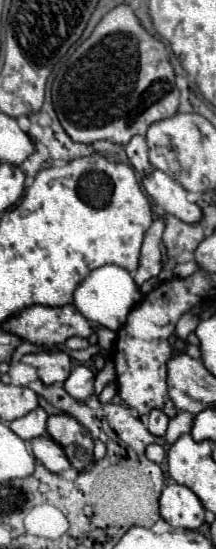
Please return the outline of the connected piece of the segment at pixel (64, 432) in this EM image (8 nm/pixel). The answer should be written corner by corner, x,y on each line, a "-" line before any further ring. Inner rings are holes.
68,414
48,416
48,436
64,448
70,464
76,470
84,470
88,464
94,462
94,458
92,458
94,442
92,442
92,438
88,440
86,430
72,416
68,416
-
80,446
84,448
84,458
74,458
76,456
76,450

